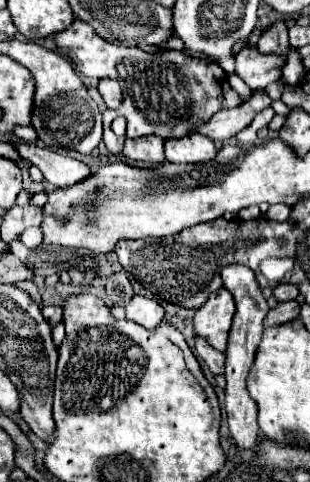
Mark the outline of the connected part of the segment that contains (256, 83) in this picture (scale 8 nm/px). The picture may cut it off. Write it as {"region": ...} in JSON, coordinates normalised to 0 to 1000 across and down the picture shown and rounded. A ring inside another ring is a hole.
{"region":[[[794,95],[761,112],[761,154],[794,170],[806,187],[852,187],[865,174],[903,166],[903,145],[923,120],[852,116],[826,95]]]}

